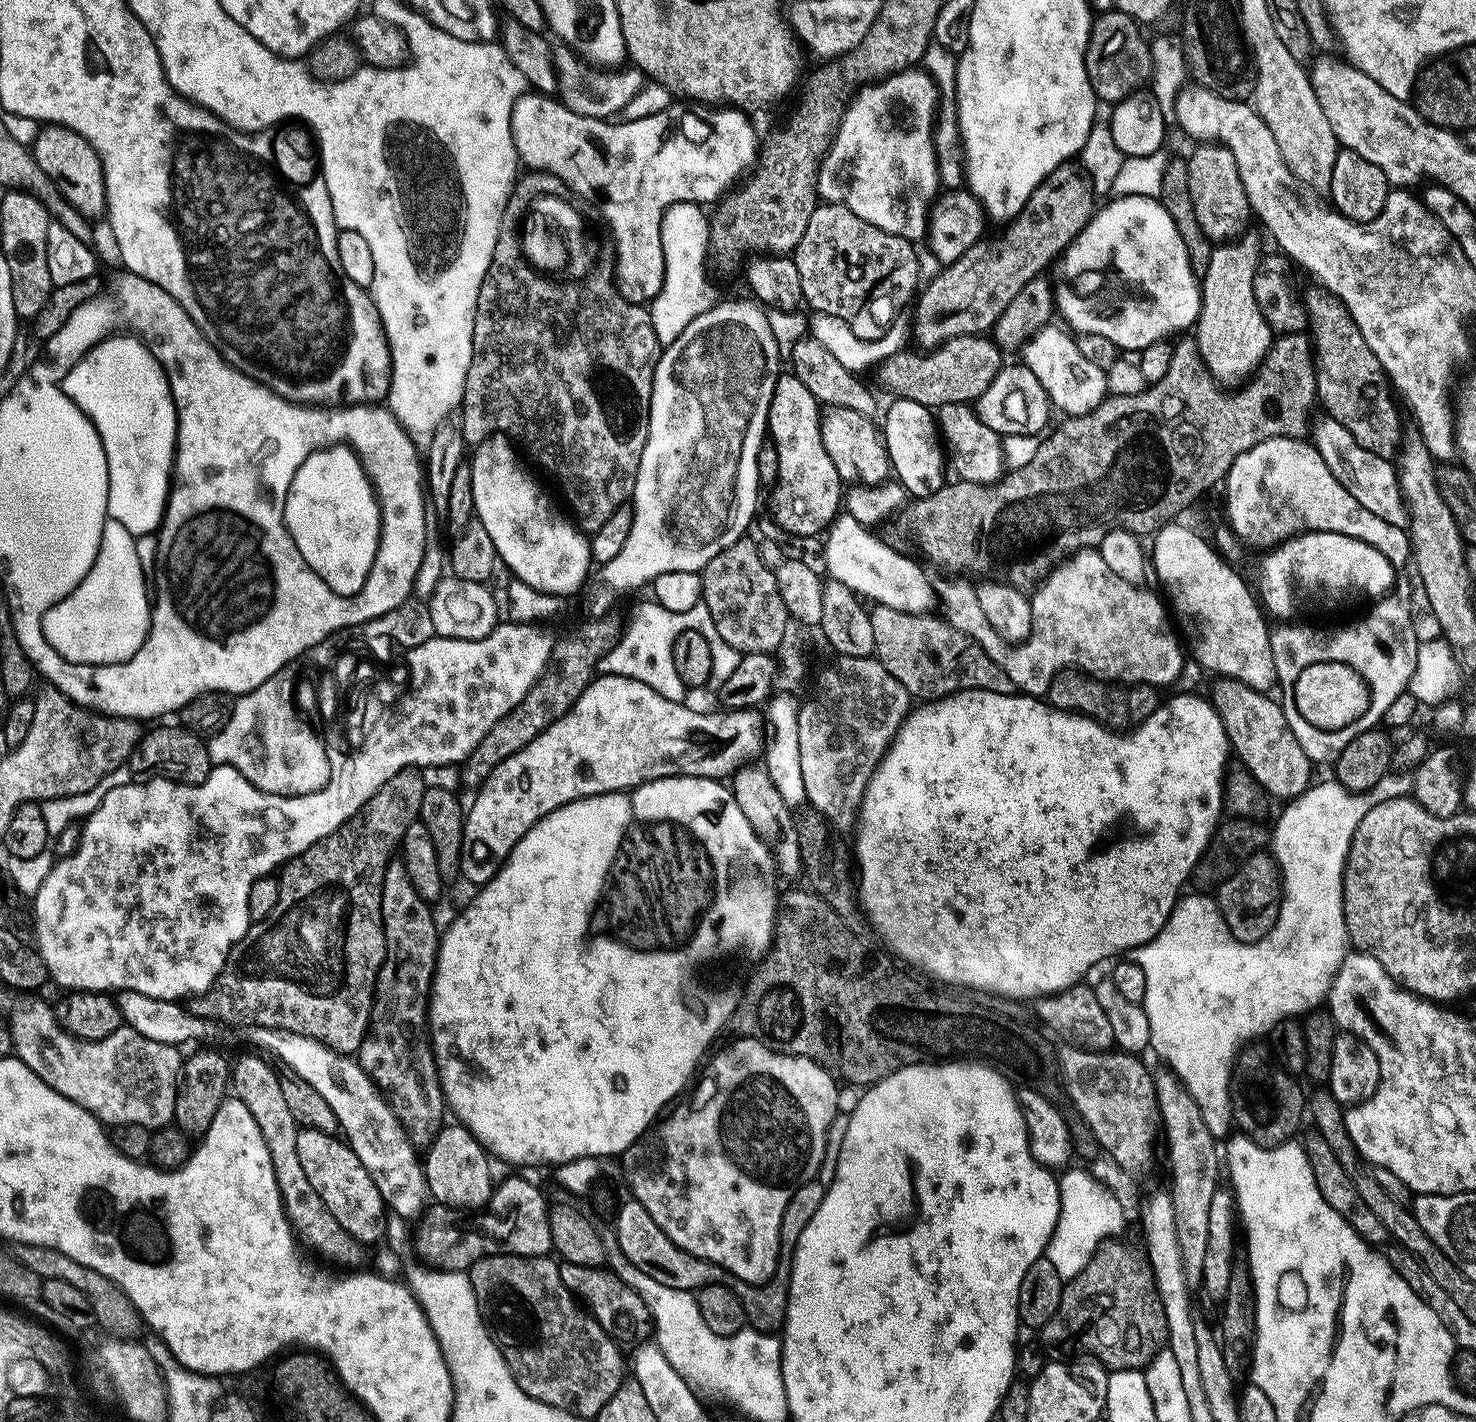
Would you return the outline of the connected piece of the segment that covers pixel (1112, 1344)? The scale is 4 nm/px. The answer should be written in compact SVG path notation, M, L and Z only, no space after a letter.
M1112 1238L1100 1244L1088 1260L1087 1266L1074 1279L1065 1283L1062 1290L1062 1302L1054 1310L1054 1318L1046 1322L1042 1329L1045 1349L1060 1348L1076 1339L1076 1344L1084 1352L1093 1352L1095 1359L1105 1369L1121 1372L1122 1370L1143 1370L1152 1363L1153 1358L1165 1347L1168 1338L1168 1322L1156 1289L1155 1274L1143 1251L1135 1252L1128 1244L1119 1244Z

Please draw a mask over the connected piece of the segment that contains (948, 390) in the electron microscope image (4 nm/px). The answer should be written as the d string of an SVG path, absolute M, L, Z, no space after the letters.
M987 335L956 336L931 350L901 350L881 360L875 369L880 384L897 400L918 402L939 410L944 404L974 402L994 382L1002 367L1001 349Z

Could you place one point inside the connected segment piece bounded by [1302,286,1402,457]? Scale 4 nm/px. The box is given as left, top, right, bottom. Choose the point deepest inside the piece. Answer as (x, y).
(1350, 380)

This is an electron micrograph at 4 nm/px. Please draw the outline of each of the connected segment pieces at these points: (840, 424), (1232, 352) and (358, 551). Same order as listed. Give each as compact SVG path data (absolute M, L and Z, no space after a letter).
M828 406L821 411L822 446L826 446L826 454L830 454L830 462L834 462L834 470L838 470L841 481L853 480L856 484L880 486L885 483L884 479L890 476L888 450L884 447L877 425L875 428L872 423L869 417L846 406Z
M1236 242L1213 251L1202 278L1200 318L1194 325L1194 343L1208 375L1217 385L1243 385L1264 363L1274 343L1274 333L1254 302L1254 274L1258 263L1252 244Z
M317 451L314 460L316 472L305 466L297 470L296 476L284 479L284 504L276 504L276 512L280 512L280 524L288 524L288 530L299 537L304 568L308 568L310 575L323 582L339 600L350 602L360 596L364 568L372 568L376 552L380 552L380 512L372 508L372 492L364 492L364 480L356 480L356 464L348 464L348 456L323 456Z

